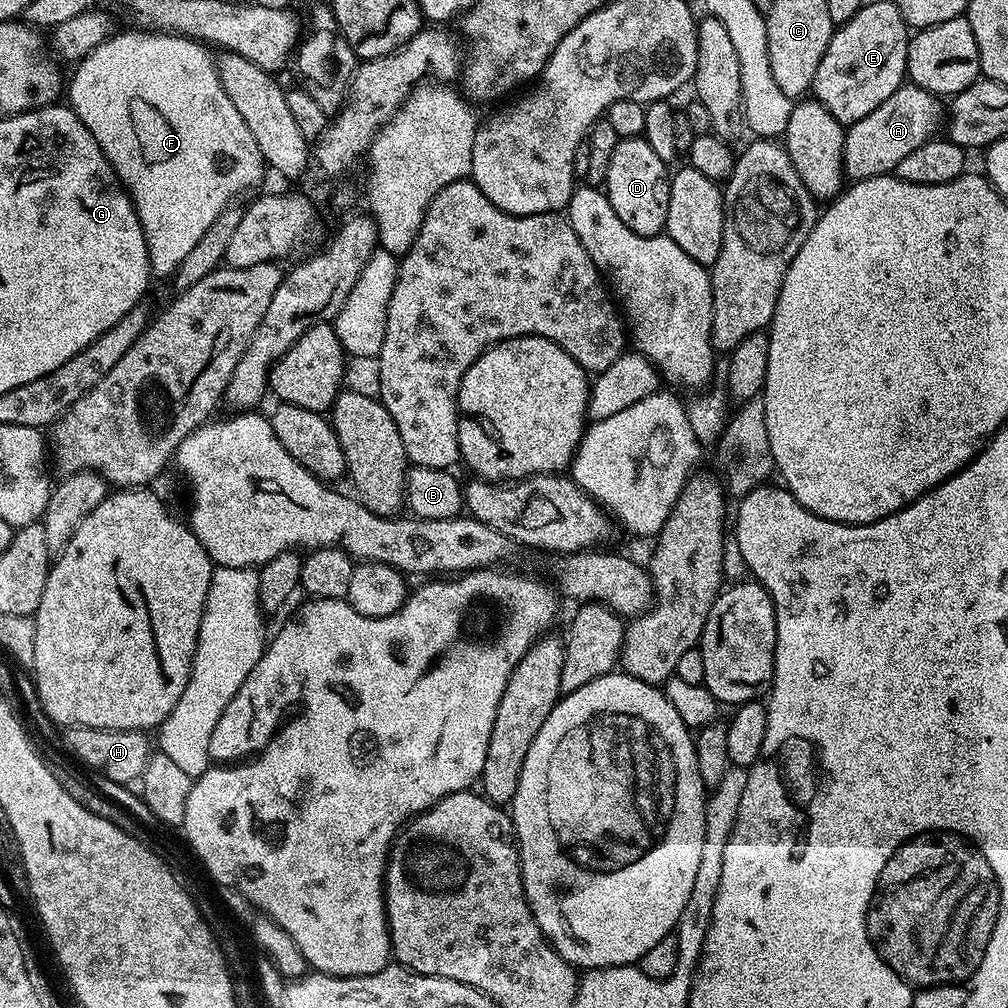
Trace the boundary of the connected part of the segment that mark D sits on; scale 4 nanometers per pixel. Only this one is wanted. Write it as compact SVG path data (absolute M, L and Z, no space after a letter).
M638 136L622 138L614 146L614 154L610 154L610 166L606 170L602 188L608 197L610 206L614 206L614 214L618 214L618 218L622 218L622 222L626 222L626 226L630 226L630 230L634 230L634 234L658 236L665 231L670 186L669 165L664 164L662 158L658 158L658 154L654 154L654 150L650 150L650 146L643 138Z

